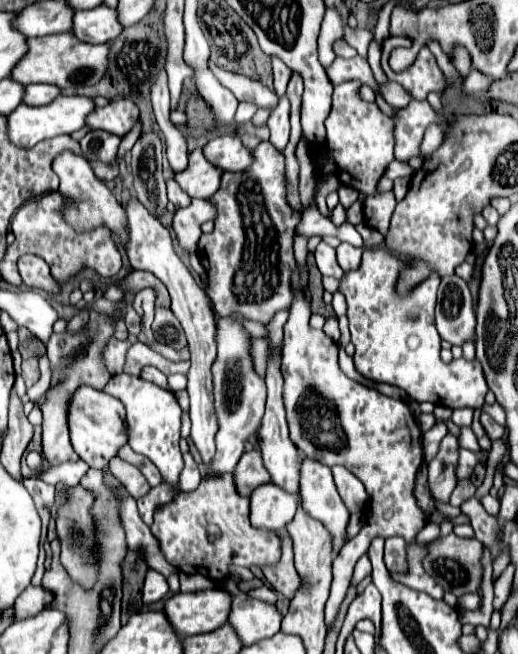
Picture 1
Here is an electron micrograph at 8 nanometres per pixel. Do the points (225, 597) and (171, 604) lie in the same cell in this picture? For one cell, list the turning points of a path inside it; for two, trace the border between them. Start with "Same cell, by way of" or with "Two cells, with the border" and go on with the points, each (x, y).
Same cell, by way of (173, 601)

